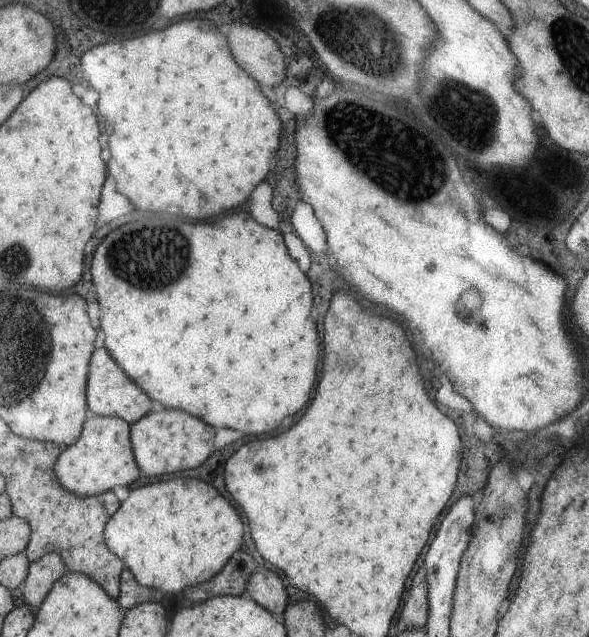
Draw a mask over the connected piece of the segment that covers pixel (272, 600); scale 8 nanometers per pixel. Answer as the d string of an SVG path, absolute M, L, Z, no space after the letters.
M256 568L245 585L245 596L269 611L275 618L281 618L288 605L288 596L282 579L269 569Z

